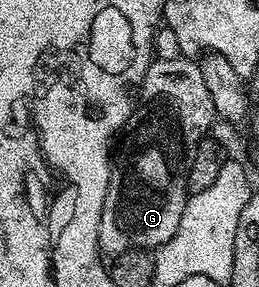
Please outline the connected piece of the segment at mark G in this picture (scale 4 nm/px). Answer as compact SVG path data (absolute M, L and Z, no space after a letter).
M183 55L167 60L151 59L136 96L134 113L130 115L112 156L108 194L104 198L98 231L98 247L107 257L114 258L131 250L157 250L176 234L188 199L186 180L193 166L193 156L203 137L211 131L210 123L215 120L212 94L208 94L202 69L193 59Z

